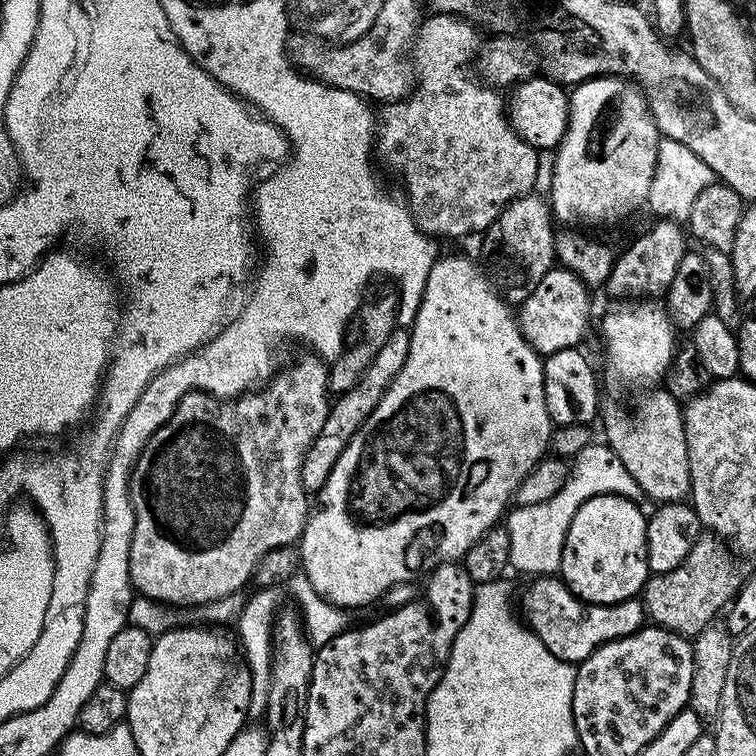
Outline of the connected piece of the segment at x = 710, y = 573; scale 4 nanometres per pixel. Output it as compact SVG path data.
M701 535L694 542L690 554L686 554L682 566L649 575L642 589L642 599L647 619L655 627L695 638L731 604L740 589L742 571L719 543L723 544L715 535Z

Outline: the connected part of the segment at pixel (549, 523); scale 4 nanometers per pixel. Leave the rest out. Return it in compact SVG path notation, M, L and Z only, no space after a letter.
M560 492L547 502L538 502L525 508L516 506L507 513L506 527L510 534L510 565L529 577L550 576L559 573L562 546L577 505L568 501L569 493Z

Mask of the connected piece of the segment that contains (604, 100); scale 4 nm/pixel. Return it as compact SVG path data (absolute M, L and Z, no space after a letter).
M596 77L575 85L569 95L567 134L555 151L553 186L548 195L553 217L566 226L614 224L642 208L653 184L661 139L644 89L636 81L629 77Z

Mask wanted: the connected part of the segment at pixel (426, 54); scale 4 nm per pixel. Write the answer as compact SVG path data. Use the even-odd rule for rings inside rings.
M432 14L429 20L427 17L410 49L410 59L416 73L412 95L385 103L381 107L384 109L378 112L375 155L379 163L381 160L404 183L403 195L412 210L416 227L433 238L487 232L511 200L533 191L535 170L538 169L537 149L531 148L512 129L505 97L497 89L477 79L471 67L467 68L467 64L475 61L482 43L482 36L476 31L475 23L458 16Z

